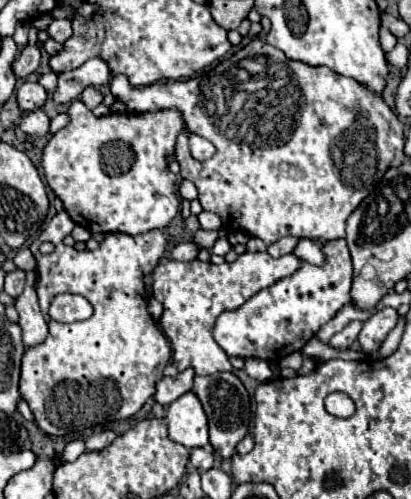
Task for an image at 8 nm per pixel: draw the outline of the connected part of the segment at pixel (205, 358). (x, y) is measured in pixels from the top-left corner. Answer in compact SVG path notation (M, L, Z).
M243 252L241 256L237 256L235 262L231 264L221 264L215 266L211 262L199 262L199 260L191 260L191 262L175 262L175 260L167 260L165 264L159 262L157 268L153 270L153 296L163 304L163 314L161 314L161 330L167 336L171 348L173 348L173 366L183 372L185 368L195 368L195 372L199 376L211 376L217 372L225 372L225 370L233 370L229 356L223 352L223 348L215 342L213 338L213 324L219 318L219 314L223 314L225 310L237 310L239 306L243 306L251 296L255 296L259 290L275 284L281 278L291 276L297 268L301 266L301 260L293 254L287 254L283 258L271 258L267 252Z

